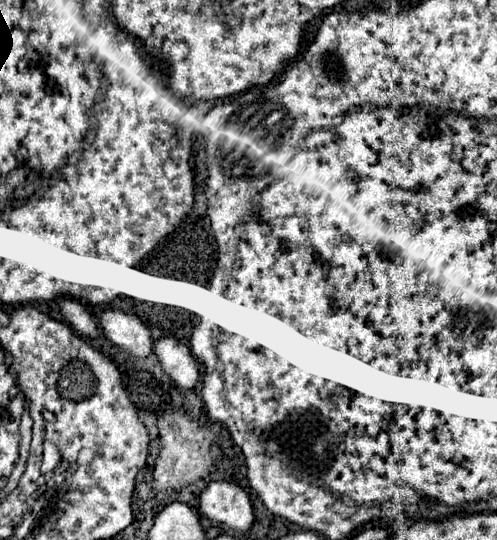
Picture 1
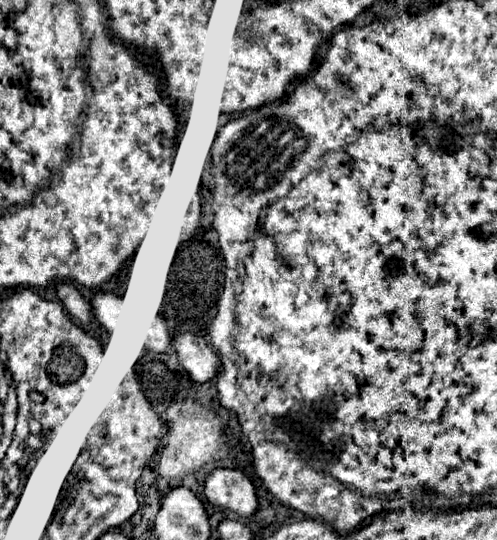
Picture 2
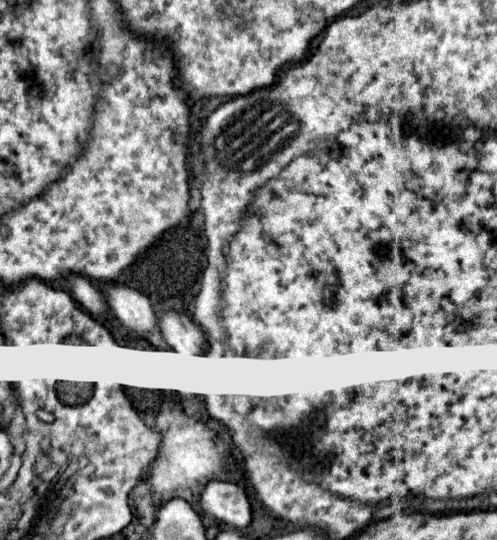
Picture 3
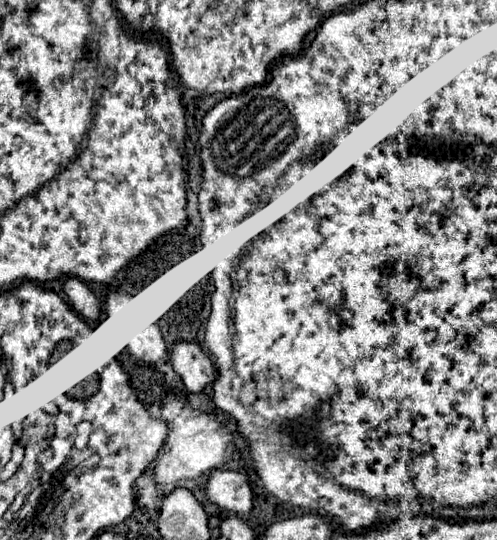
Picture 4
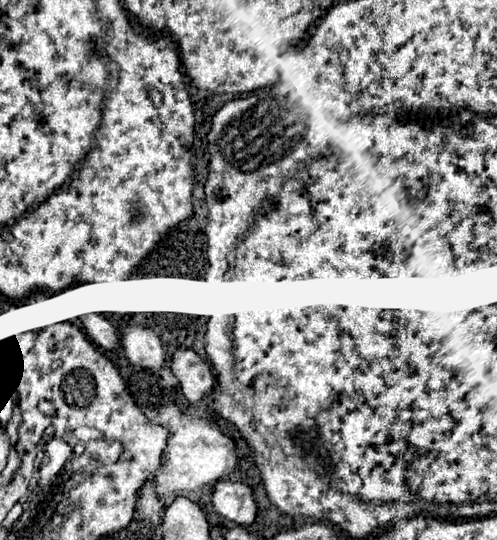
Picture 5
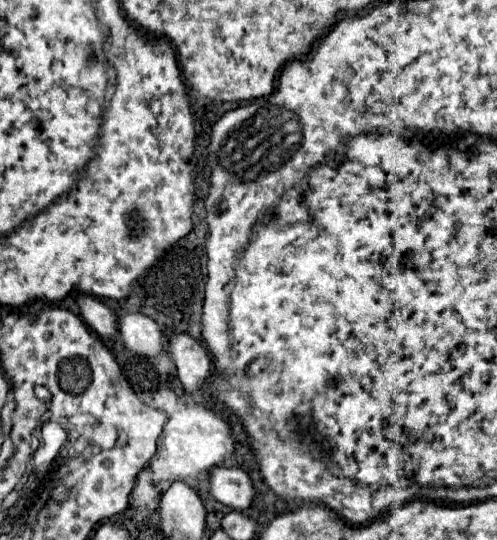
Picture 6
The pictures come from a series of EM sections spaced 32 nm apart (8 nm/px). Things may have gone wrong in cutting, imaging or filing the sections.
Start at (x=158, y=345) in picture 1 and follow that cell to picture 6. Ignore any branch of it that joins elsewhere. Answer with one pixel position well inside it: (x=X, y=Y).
(x=195, y=366)

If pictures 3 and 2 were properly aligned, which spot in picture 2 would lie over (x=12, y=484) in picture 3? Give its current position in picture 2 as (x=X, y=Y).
(x=0, y=463)

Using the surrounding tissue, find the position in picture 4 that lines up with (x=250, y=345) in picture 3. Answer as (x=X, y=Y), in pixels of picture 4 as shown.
(x=257, y=372)

